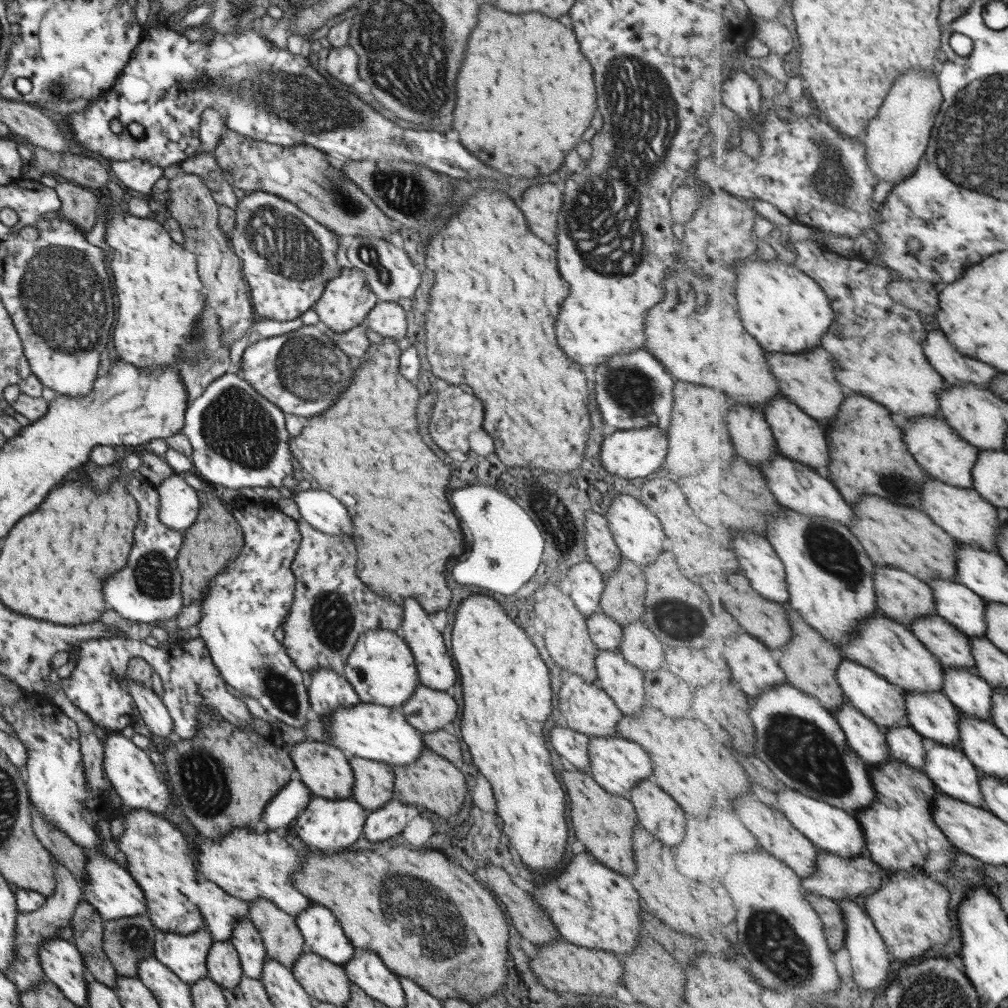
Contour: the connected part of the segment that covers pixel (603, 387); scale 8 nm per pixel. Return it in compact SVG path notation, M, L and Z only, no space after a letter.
M637 348L629 354L613 354L603 364L595 364L593 371L595 381L592 392L595 393L595 402L598 405L602 422L615 426L618 430L640 429L657 427L665 430L669 426L672 409L672 386L675 380L666 368L645 348Z

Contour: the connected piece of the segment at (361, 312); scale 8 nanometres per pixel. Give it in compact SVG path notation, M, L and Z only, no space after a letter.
M343 267L339 271L339 276L335 276L327 282L321 296L313 304L318 316L320 326L327 327L330 331L341 333L347 332L350 328L365 322L367 313L376 304L377 298L373 291L369 289L366 282L366 273L361 268Z

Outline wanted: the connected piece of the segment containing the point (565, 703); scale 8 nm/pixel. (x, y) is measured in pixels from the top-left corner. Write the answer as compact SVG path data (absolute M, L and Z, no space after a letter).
M564 671L558 678L561 681L557 694L558 710L564 726L586 737L616 735L616 724L623 714L597 684L589 684L579 675Z

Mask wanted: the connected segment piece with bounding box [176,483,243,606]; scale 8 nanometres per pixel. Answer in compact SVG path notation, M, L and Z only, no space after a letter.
M206 484L203 492L196 492L199 498L200 510L193 524L184 532L183 542L179 546L176 566L180 574L180 593L182 604L197 604L201 598L205 598L205 592L209 586L209 580L213 576L221 574L228 565L232 564L241 553L243 534L236 524L234 511L222 502L217 488Z

